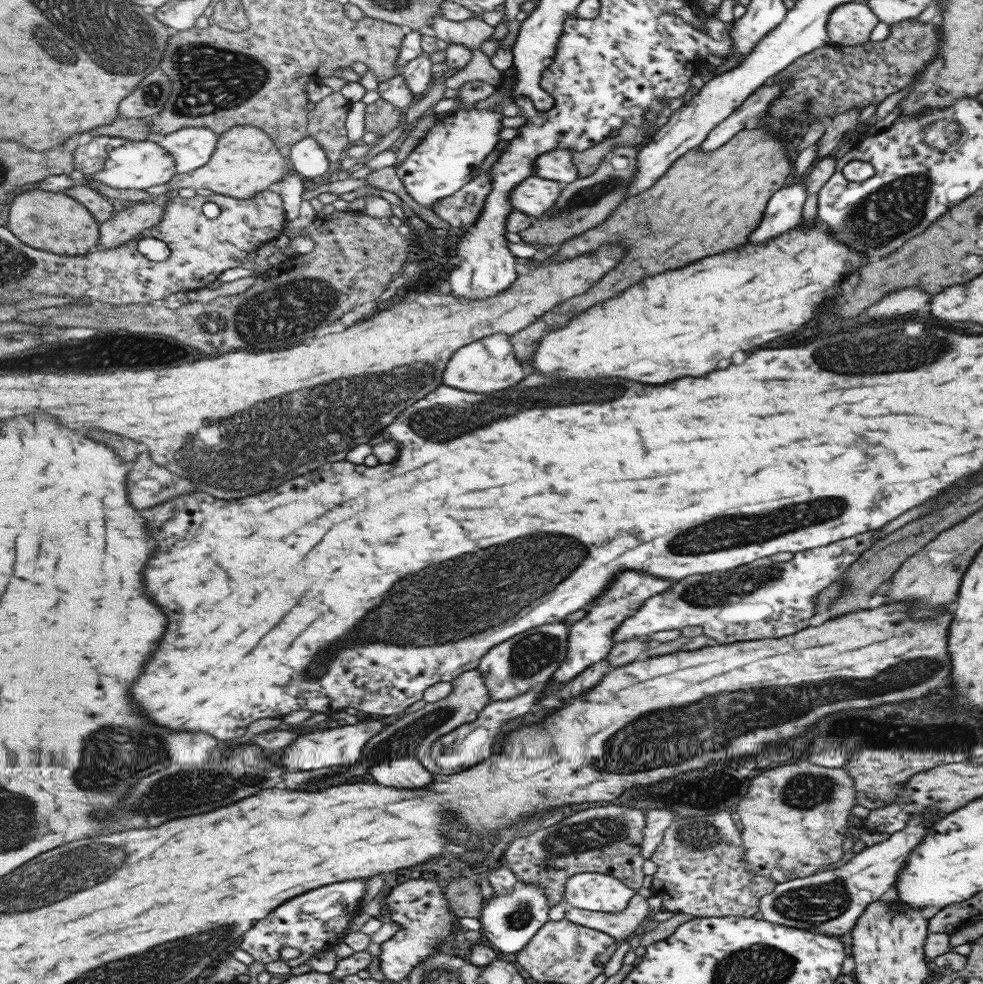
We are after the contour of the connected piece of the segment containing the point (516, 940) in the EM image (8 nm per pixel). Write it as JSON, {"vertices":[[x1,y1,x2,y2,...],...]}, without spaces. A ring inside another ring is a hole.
{"vertices":[[520,881,508,895,493,893,490,899,484,901,481,931,491,945,503,953,518,954,530,944,530,940,538,934,541,928,550,920,550,896,537,883]]}

